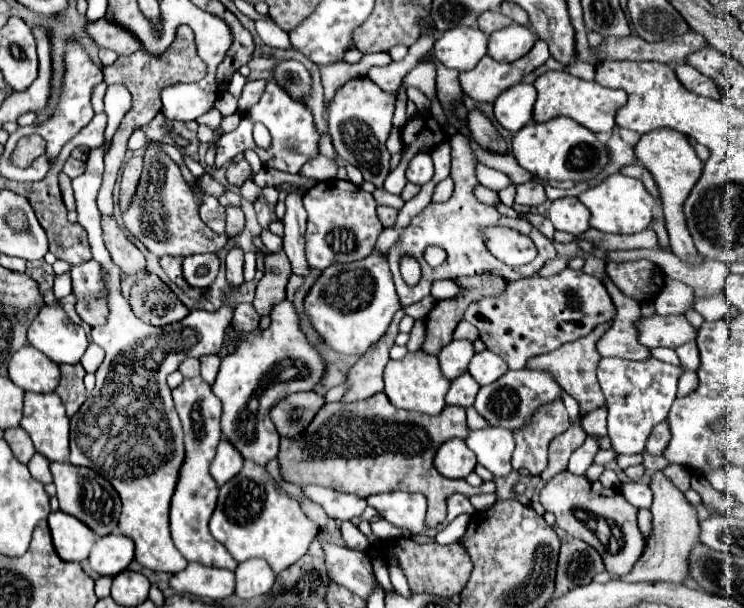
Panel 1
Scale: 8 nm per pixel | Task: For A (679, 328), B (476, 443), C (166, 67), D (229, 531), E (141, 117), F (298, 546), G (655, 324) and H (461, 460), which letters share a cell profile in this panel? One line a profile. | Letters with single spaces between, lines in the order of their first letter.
A G
B
C E
D F
H

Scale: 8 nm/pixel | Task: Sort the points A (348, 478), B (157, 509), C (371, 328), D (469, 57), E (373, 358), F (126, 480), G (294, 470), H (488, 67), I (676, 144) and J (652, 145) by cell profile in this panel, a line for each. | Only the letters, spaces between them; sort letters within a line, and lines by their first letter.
A G
B F
C
D
E
H
I J

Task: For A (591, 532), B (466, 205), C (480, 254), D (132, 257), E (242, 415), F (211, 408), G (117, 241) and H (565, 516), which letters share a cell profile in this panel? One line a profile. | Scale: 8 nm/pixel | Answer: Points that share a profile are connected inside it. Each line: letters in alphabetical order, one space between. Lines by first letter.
A H
B C
D G
E
F

